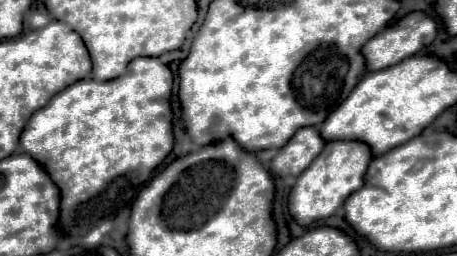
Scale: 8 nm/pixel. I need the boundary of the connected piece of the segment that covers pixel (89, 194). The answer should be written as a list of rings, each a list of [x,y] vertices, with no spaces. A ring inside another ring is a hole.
[[[137,57],[129,63],[127,73],[111,79],[111,81],[95,81],[95,79],[81,79],[73,85],[69,85],[65,91],[57,93],[47,107],[41,107],[41,111],[35,111],[29,119],[29,123],[25,125],[25,131],[21,131],[21,151],[31,155],[53,179],[53,183],[59,187],[61,191],[61,203],[59,203],[59,227],[55,223],[55,229],[61,233],[61,237],[65,239],[81,239],[85,237],[91,229],[87,227],[97,227],[103,221],[111,221],[115,219],[115,209],[117,207],[129,207],[133,203],[133,199],[137,197],[137,191],[141,189],[141,185],[151,177],[151,173],[163,163],[163,159],[169,155],[169,151],[173,149],[173,135],[171,135],[171,105],[169,105],[169,97],[171,97],[171,87],[173,87],[173,73],[169,71],[167,65],[163,65],[159,59],[155,57]]]

